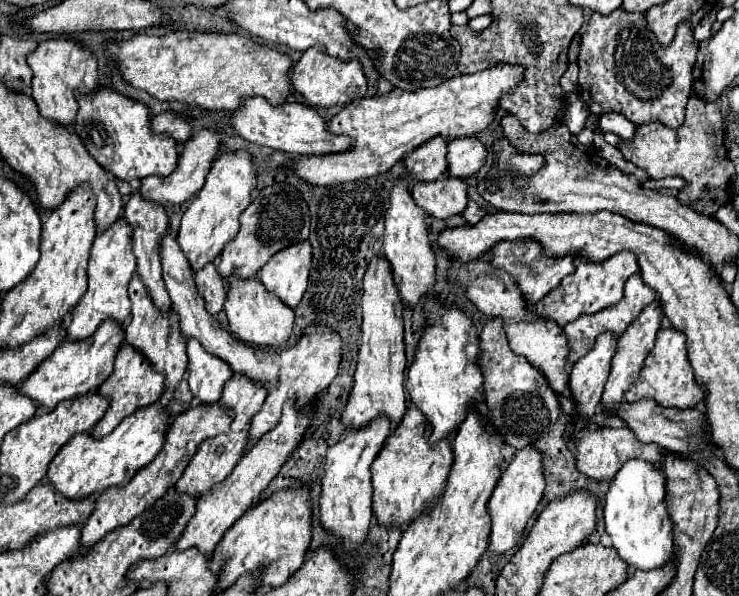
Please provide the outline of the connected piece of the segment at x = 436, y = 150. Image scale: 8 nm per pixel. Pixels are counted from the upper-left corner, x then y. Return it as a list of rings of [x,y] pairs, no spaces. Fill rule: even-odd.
[[[442,138],[426,142],[426,146],[420,146],[414,154],[408,154],[404,164],[412,180],[434,182],[446,170],[446,142],[442,142]]]

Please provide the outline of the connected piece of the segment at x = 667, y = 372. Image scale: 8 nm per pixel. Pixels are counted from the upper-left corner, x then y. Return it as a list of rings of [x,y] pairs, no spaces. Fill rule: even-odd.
[[[660,328],[656,334],[656,346],[644,360],[638,380],[626,392],[626,402],[636,402],[642,398],[652,398],[662,406],[676,406],[676,408],[694,408],[706,398],[706,390],[696,382],[694,370],[688,362],[686,352],[686,336],[680,334],[676,328]]]

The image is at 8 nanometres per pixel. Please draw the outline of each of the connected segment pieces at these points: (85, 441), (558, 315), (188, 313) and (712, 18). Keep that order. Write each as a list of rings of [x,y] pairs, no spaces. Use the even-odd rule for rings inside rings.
[[[156,402],[150,408],[146,406],[144,410],[138,410],[136,414],[124,418],[124,422],[120,422],[120,426],[104,438],[92,438],[88,432],[74,436],[48,464],[48,484],[54,488],[56,494],[68,500],[84,500],[112,486],[126,486],[126,482],[130,482],[130,478],[140,468],[148,466],[152,458],[162,450],[168,416],[168,408]]]
[[[618,252],[612,258],[604,260],[602,264],[592,264],[586,262],[586,258],[574,258],[574,274],[566,276],[558,288],[554,288],[534,310],[536,316],[540,318],[550,318],[558,322],[560,328],[564,328],[568,322],[576,320],[580,314],[594,314],[598,310],[604,310],[608,306],[614,306],[622,300],[624,296],[624,284],[632,274],[640,272],[638,258],[632,252]]]
[[[166,234],[160,240],[160,258],[162,258],[164,284],[166,284],[166,290],[168,290],[170,300],[172,300],[172,310],[180,318],[180,330],[182,330],[184,338],[196,338],[204,346],[206,352],[224,360],[232,368],[234,374],[242,374],[242,376],[254,380],[256,384],[260,382],[270,392],[266,396],[260,412],[252,418],[248,442],[256,442],[258,438],[262,438],[266,432],[270,432],[278,424],[278,418],[282,414],[282,406],[290,396],[298,398],[300,404],[308,404],[322,390],[326,390],[330,386],[330,382],[334,380],[334,376],[338,372],[338,350],[342,346],[338,342],[338,336],[332,334],[332,330],[326,330],[324,326],[312,326],[296,342],[296,346],[284,348],[278,352],[276,350],[266,352],[262,348],[248,346],[248,344],[236,340],[234,336],[230,336],[228,332],[224,332],[218,324],[216,316],[210,316],[206,312],[204,302],[198,296],[194,280],[192,280],[192,268],[190,268],[186,256],[182,254],[174,236]]]
[[[712,10],[698,26],[696,26],[696,30],[694,30],[694,40],[706,40],[706,38],[710,38],[712,36],[712,24],[716,22],[716,12]]]

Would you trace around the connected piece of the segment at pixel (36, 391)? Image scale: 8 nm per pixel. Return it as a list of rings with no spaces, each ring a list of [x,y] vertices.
[[[104,322],[86,342],[64,342],[60,344],[18,388],[22,396],[28,396],[38,404],[42,410],[54,410],[62,400],[74,400],[92,392],[100,386],[114,368],[114,354],[118,352],[122,338],[122,328],[114,326],[112,322]]]

